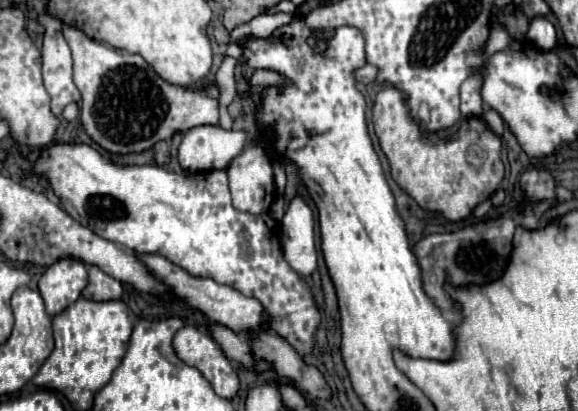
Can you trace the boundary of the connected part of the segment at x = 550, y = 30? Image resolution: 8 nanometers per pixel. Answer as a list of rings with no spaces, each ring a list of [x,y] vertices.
[[[534,17],[530,21],[526,37],[528,37],[528,41],[532,41],[542,51],[552,51],[556,47],[556,43],[558,43],[556,27],[546,17]]]

